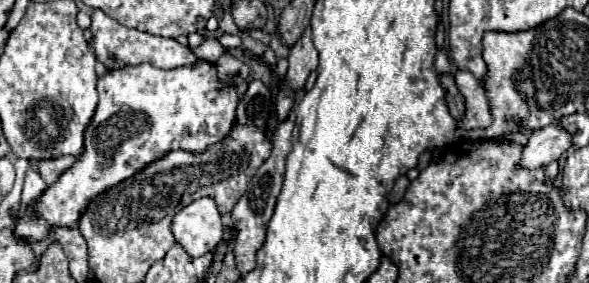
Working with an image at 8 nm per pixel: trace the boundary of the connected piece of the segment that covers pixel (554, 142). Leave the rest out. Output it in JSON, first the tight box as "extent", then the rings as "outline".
{"extent":[520,121,572,169],"outline":[[[556,121],[540,131],[534,131],[522,151],[520,165],[526,169],[546,167],[550,161],[560,159],[564,151],[572,147],[572,135]]]}

